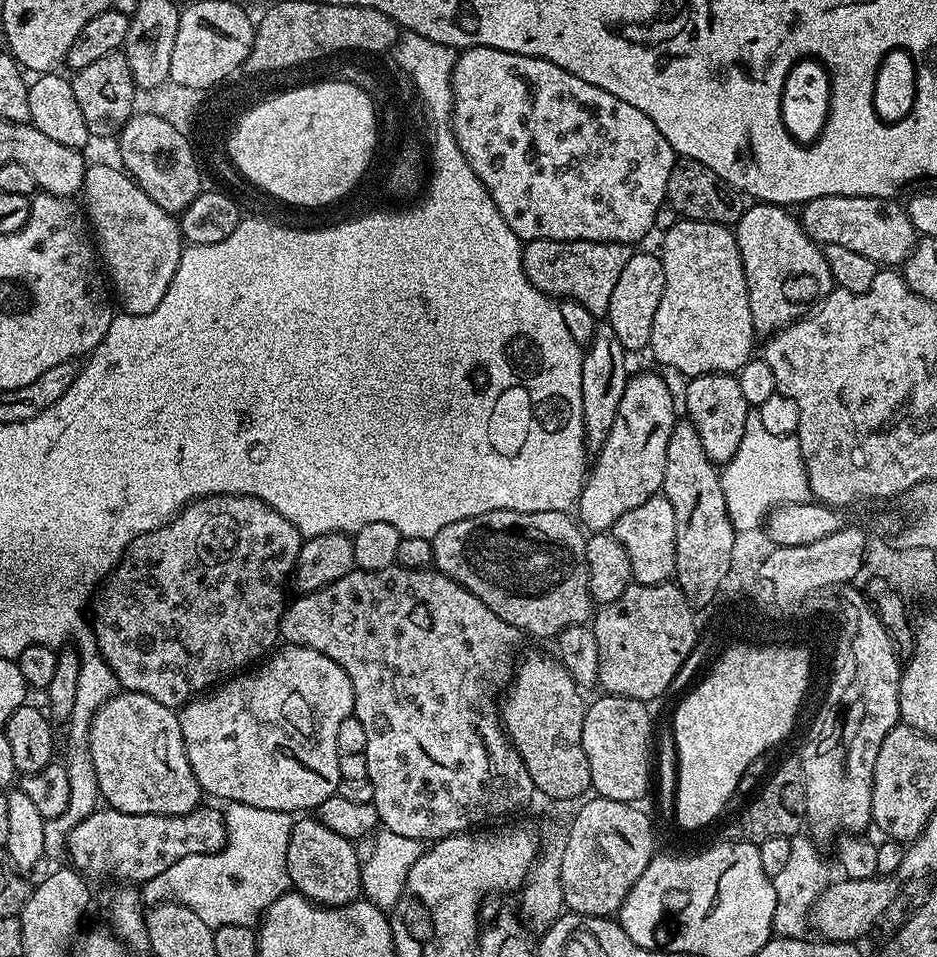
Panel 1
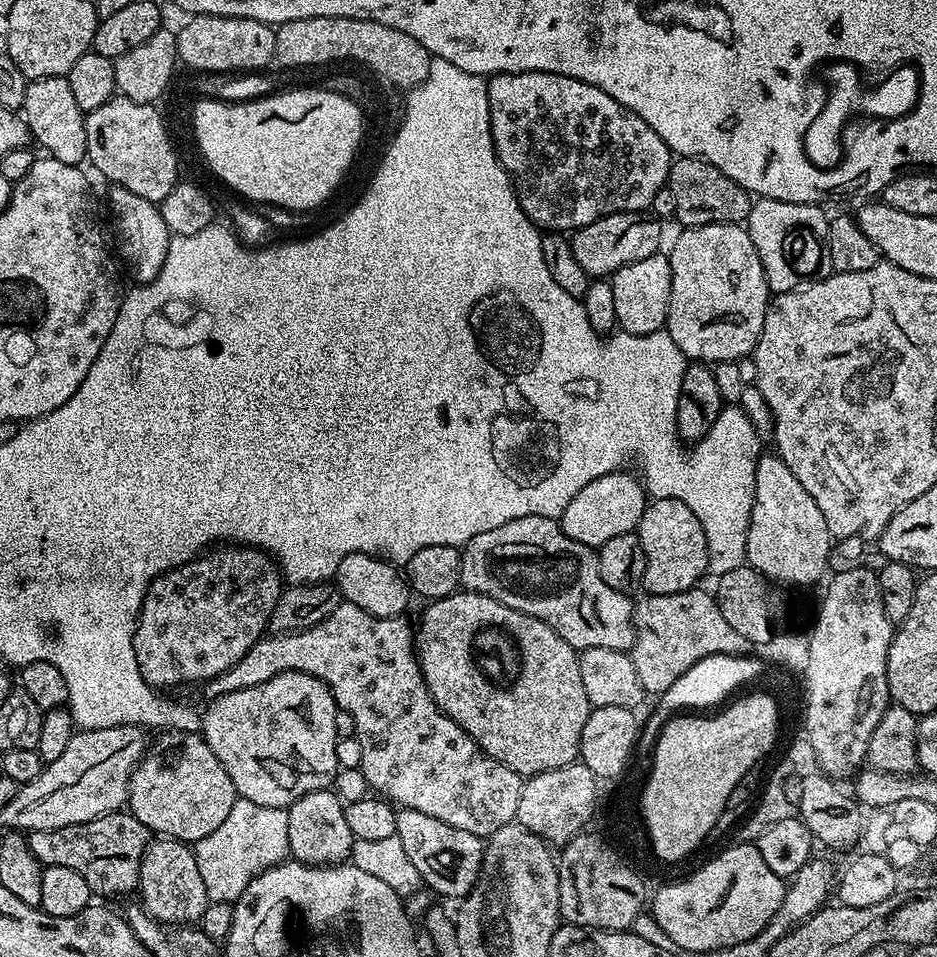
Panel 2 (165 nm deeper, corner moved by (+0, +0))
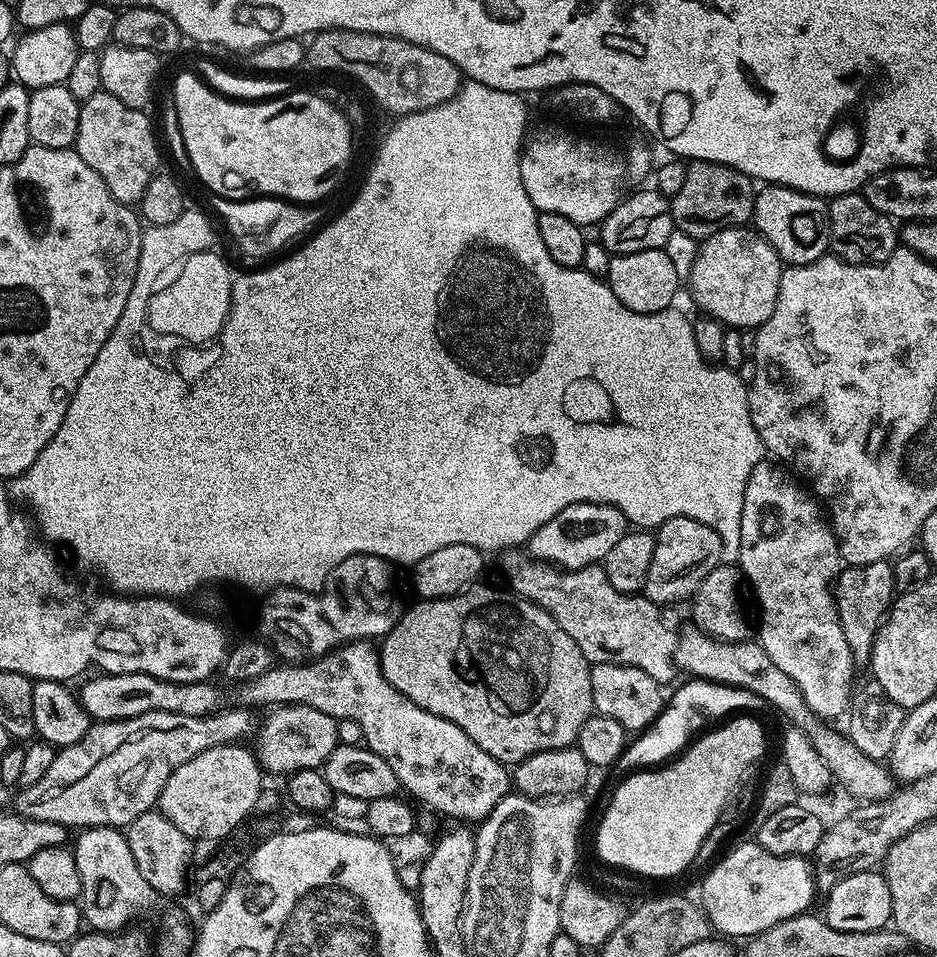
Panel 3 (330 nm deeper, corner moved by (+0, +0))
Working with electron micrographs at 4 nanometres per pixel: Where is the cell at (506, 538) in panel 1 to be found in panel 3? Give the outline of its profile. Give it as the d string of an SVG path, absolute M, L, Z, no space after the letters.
M524 554L512 556L508 560L507 587L550 613L554 622L558 622L558 626L578 642L578 650L582 650L593 665L629 664L644 670L661 686L678 676L677 633L668 629L667 622L660 617L661 609L643 594L614 590L600 564L561 570Z

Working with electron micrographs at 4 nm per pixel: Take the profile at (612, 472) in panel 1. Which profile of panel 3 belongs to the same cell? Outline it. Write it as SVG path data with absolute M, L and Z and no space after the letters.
M575 504L566 506L562 514L554 514L546 526L537 530L526 545L526 552L537 562L553 565L561 570L585 568L600 564L610 554L618 538L629 531L630 525L618 509L609 504Z

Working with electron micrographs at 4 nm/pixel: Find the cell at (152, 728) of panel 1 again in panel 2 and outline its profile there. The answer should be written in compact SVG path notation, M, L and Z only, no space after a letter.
M164 730L155 737L150 751L144 759L136 765L132 772L132 780L128 783L127 811L131 812L142 826L148 828L149 833L160 838L195 842L214 833L222 822L226 822L230 810L236 800L236 787L226 774L226 766L214 758L214 750L204 741L203 735L194 732L171 732Z

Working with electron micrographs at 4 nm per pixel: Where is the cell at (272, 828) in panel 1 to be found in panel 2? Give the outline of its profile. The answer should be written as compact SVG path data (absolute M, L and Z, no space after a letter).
M237 799L234 807L230 810L226 822L222 822L214 833L208 834L206 838L195 841L193 852L198 870L201 871L202 882L206 885L207 896L210 902L235 903L238 897L245 892L257 874L281 864L289 855L289 818L287 811L278 807L262 807L249 800Z

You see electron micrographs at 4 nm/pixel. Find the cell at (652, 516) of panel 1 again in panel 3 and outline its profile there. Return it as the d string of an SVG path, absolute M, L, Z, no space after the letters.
M682 514L678 518L670 518L655 529L654 535L654 559L650 562L650 574L646 574L642 592L657 606L676 604L679 600L687 601L695 596L702 578L706 578L706 574L710 574L710 570L717 568L724 559L720 535L694 518L686 518Z

